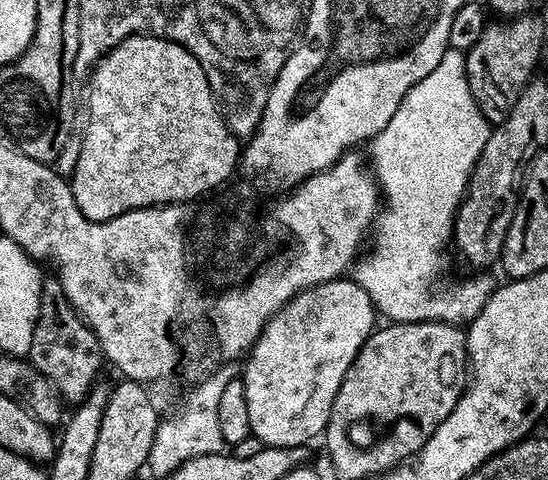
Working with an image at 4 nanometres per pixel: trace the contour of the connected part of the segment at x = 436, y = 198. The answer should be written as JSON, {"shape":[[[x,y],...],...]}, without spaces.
{"shape":[[[449,48],[442,56],[442,60],[438,60],[438,68],[434,68],[434,72],[430,72],[430,76],[418,80],[418,84],[414,84],[414,88],[410,88],[410,92],[406,92],[402,104],[398,104],[398,112],[394,112],[394,116],[390,116],[390,124],[386,124],[386,128],[382,128],[382,132],[378,132],[370,139],[370,147],[372,146],[370,169],[380,188],[382,209],[374,223],[374,233],[370,238],[372,251],[368,255],[365,253],[355,263],[354,280],[362,288],[366,288],[366,292],[370,296],[372,303],[376,306],[377,311],[383,317],[384,314],[388,317],[385,319],[392,322],[451,322],[453,324],[471,324],[478,316],[478,312],[482,312],[482,308],[486,304],[488,297],[492,295],[494,281],[492,282],[492,278],[488,275],[488,272],[477,273],[480,274],[477,278],[447,278],[447,254],[449,247],[454,242],[456,210],[459,208],[461,200],[464,199],[464,192],[468,189],[468,177],[472,175],[472,169],[476,167],[478,156],[482,152],[482,148],[486,148],[486,140],[489,133],[490,123],[484,118],[484,114],[480,111],[480,104],[476,102],[474,96],[471,94],[470,84],[467,83],[465,55],[459,50]]]}

